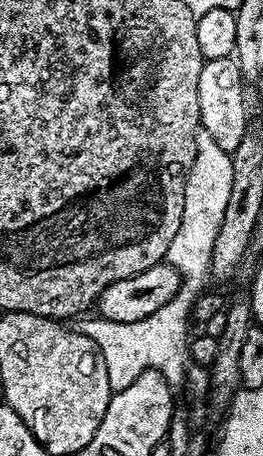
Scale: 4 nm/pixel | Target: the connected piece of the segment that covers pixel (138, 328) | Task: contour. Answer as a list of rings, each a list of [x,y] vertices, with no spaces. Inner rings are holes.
[[[203,129],[196,134],[196,152],[194,165],[190,165],[190,173],[186,181],[184,208],[182,209],[182,225],[178,225],[178,233],[174,233],[174,241],[170,241],[170,249],[166,262],[180,274],[178,293],[158,313],[150,313],[150,317],[142,317],[142,321],[133,323],[101,322],[101,327],[83,328],[84,335],[98,345],[102,357],[106,361],[106,373],[113,392],[126,389],[144,371],[157,371],[166,377],[166,381],[179,385],[190,366],[188,327],[192,318],[192,306],[197,297],[205,290],[204,282],[209,282],[210,257],[214,253],[214,241],[218,231],[222,229],[222,217],[226,214],[226,205],[230,202],[230,188],[234,181],[234,165],[232,156],[223,151],[214,142],[214,137]]]

